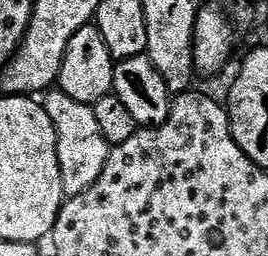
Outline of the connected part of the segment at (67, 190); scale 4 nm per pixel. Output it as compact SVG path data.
M60 88L51 89L45 95L44 105L58 133L62 193L66 198L75 198L83 194L89 186L96 184L110 158L112 146L102 135L100 124L94 115L93 105L76 100Z

